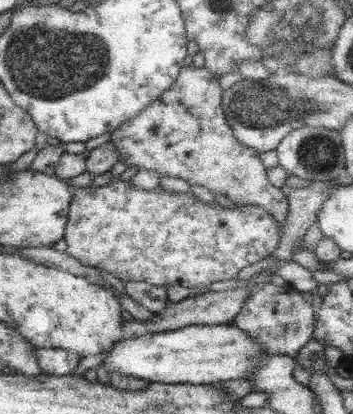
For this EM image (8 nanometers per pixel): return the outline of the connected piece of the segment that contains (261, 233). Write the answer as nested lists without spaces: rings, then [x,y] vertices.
[[[113,181],[104,186],[85,186],[74,187],[70,186],[72,190],[72,200],[69,208],[68,222],[66,223],[64,239],[67,244],[66,252],[79,260],[84,266],[96,267],[99,270],[107,270],[122,280],[125,284],[128,281],[147,282],[148,284],[164,287],[166,285],[180,285],[186,288],[193,288],[198,286],[204,288],[211,285],[213,282],[220,282],[221,280],[230,280],[236,278],[240,270],[250,266],[264,258],[268,258],[276,247],[280,245],[280,230],[278,230],[278,221],[263,208],[256,206],[234,206],[233,209],[222,207],[219,204],[206,204],[200,200],[195,199],[195,196],[188,196],[188,194],[170,194],[166,192],[161,185],[155,186],[151,190],[144,190],[134,186],[129,181]]]

